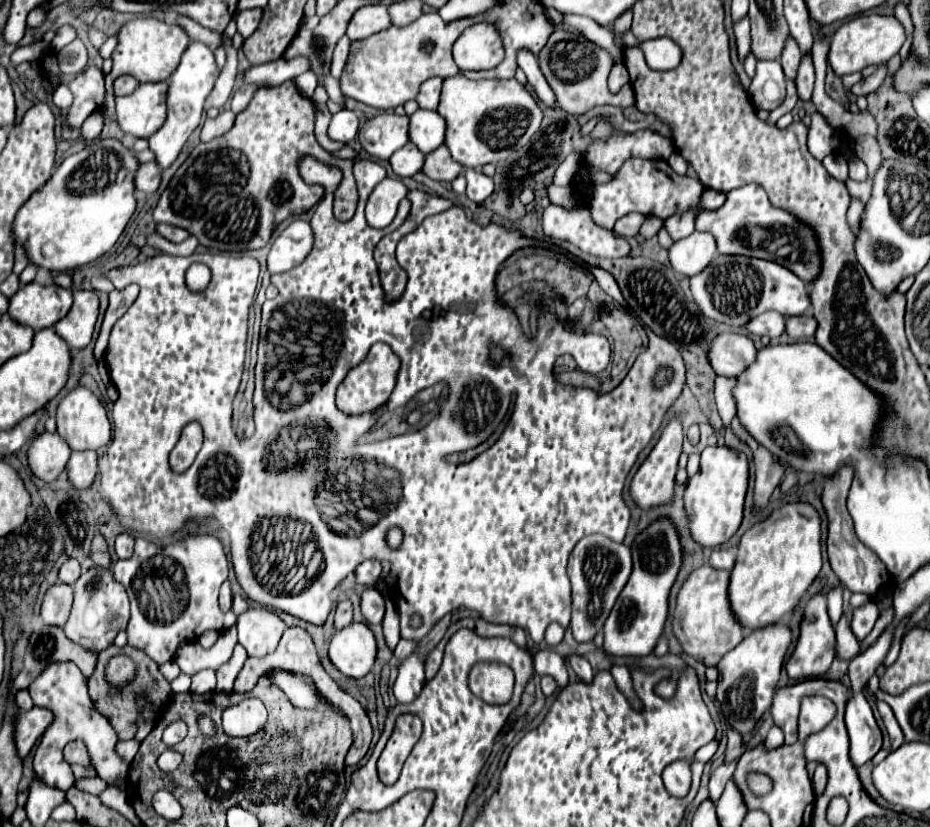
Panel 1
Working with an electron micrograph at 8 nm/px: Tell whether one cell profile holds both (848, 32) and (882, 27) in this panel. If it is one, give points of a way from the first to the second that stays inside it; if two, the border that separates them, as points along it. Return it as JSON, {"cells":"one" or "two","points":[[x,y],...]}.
{"cells":"one","points":[[867,33]]}

